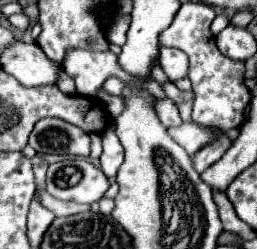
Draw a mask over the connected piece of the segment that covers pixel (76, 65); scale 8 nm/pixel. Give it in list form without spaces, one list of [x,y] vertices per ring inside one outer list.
[[[69,48],[63,60],[63,70],[75,80],[79,94],[91,96],[95,94],[97,88],[103,86],[103,82],[109,76],[117,76],[126,83],[137,84],[156,98],[167,97],[161,85],[152,77],[142,80],[121,70],[117,64],[117,56],[113,52],[91,52]]]

